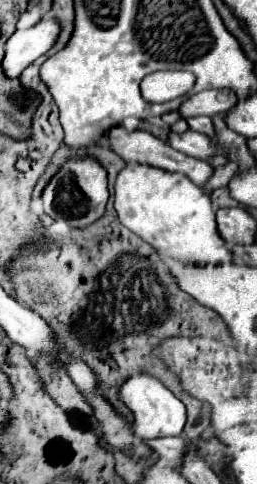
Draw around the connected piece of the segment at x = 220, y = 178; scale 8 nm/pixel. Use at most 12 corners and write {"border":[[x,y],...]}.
{"border":[[229,161],[225,167],[215,169],[205,189],[225,187],[237,171]]}

